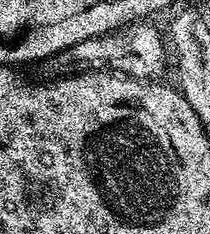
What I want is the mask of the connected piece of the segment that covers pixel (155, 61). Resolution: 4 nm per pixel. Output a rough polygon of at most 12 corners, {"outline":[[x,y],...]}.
{"outline":[[139,21],[46,60],[51,77],[104,69],[144,81],[163,43]]}

